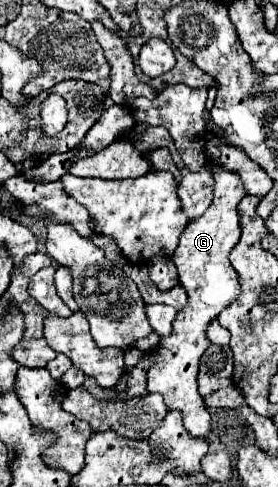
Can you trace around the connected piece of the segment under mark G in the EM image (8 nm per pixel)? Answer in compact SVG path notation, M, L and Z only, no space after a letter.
M206 161L206 169L214 179L214 201L206 209L206 213L188 223L188 227L180 235L180 243L172 255L172 261L178 269L180 283L188 293L188 305L174 319L174 329L166 339L160 339L156 349L156 363L148 371L148 391L160 393L168 409L178 409L182 413L182 423L192 437L210 439L210 413L198 393L196 375L198 363L204 355L210 341L204 331L206 325L220 315L234 299L240 295L238 273L228 261L230 251L240 241L240 221L238 221L238 203L246 195L246 189L240 181L238 173L224 169L216 161Z

